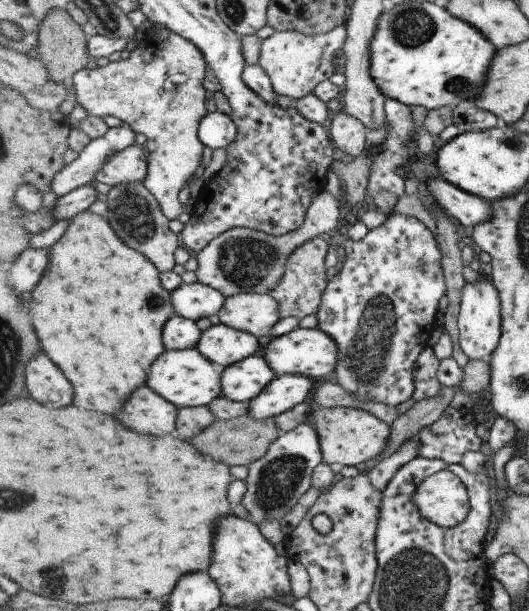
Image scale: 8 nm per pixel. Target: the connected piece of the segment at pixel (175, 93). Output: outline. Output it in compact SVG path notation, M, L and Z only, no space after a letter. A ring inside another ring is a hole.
M152 23L150 31L127 59L105 67L84 68L72 77L75 98L88 115L115 116L145 136L148 176L144 184L170 220L184 219L184 205L180 204L178 194L198 174L202 154L208 150L199 136L200 121L209 113L204 88L208 68L203 52L194 42L164 24Z

